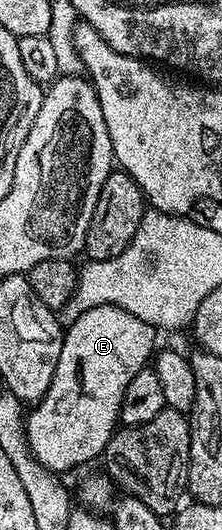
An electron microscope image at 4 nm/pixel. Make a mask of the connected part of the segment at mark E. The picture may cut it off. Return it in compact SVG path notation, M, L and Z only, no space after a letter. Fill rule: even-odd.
M97 305L88 311L80 311L70 322L71 324L66 324L63 333L61 357L57 357L57 373L53 373L53 385L49 385L45 397L25 415L27 448L34 455L36 463L56 473L71 471L82 463L93 462L94 459L96 462L102 456L107 442L117 430L119 410L123 404L125 389L129 389L129 381L133 381L139 370L148 366L156 350L156 328L120 307Z

